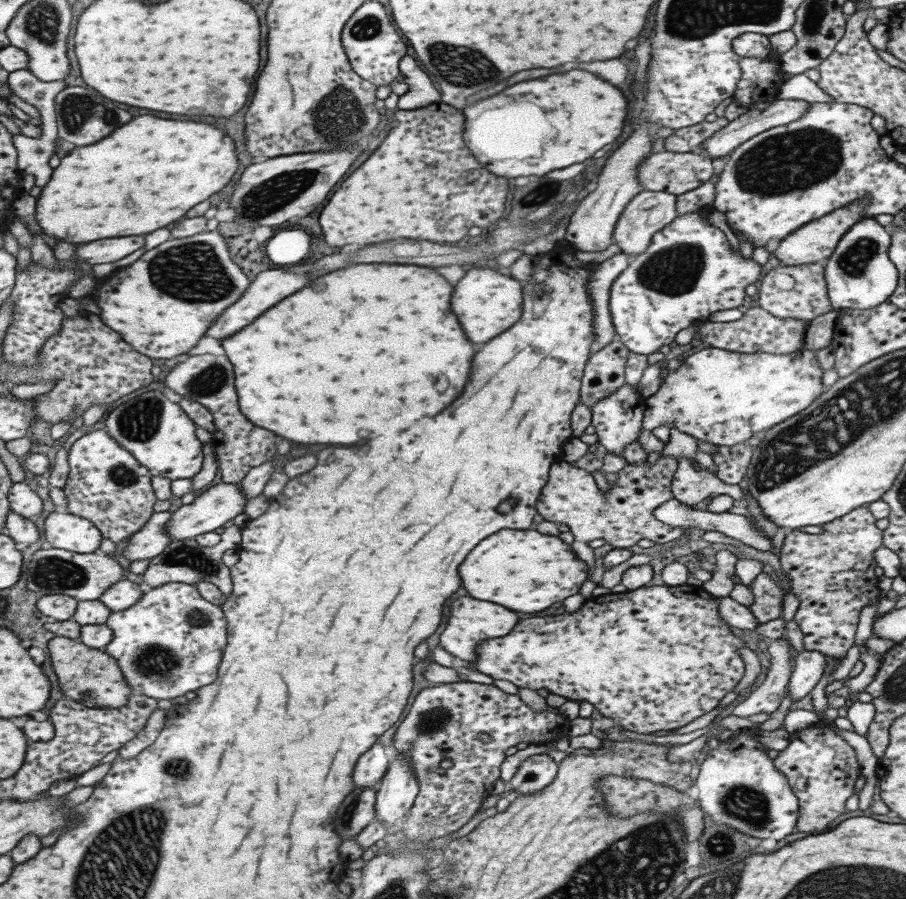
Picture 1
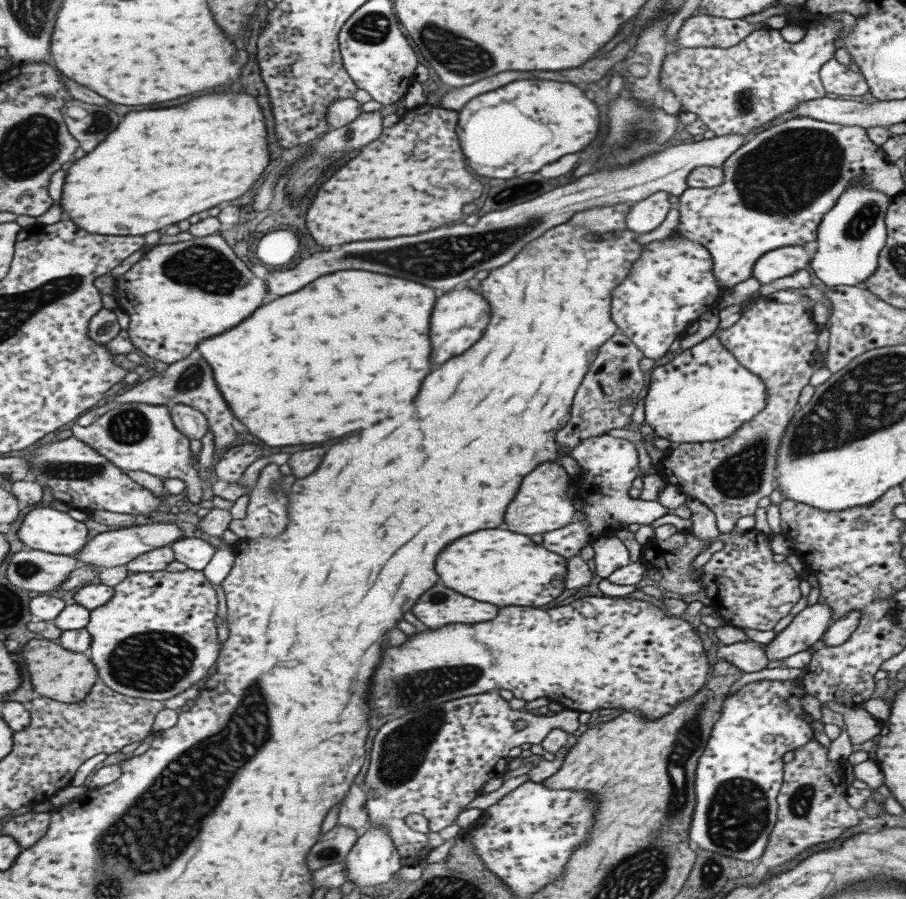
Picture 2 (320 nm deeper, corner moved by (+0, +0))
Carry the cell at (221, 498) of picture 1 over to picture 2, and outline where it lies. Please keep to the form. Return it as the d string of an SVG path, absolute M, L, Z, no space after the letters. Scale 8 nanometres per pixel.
M169 522L148 523L123 528L117 527L114 530L93 535L88 544L73 556L87 566L94 566L96 572L102 572L102 570L113 566L127 565L131 560L141 556L141 554L151 552L156 548L170 546L181 534L181 529Z

